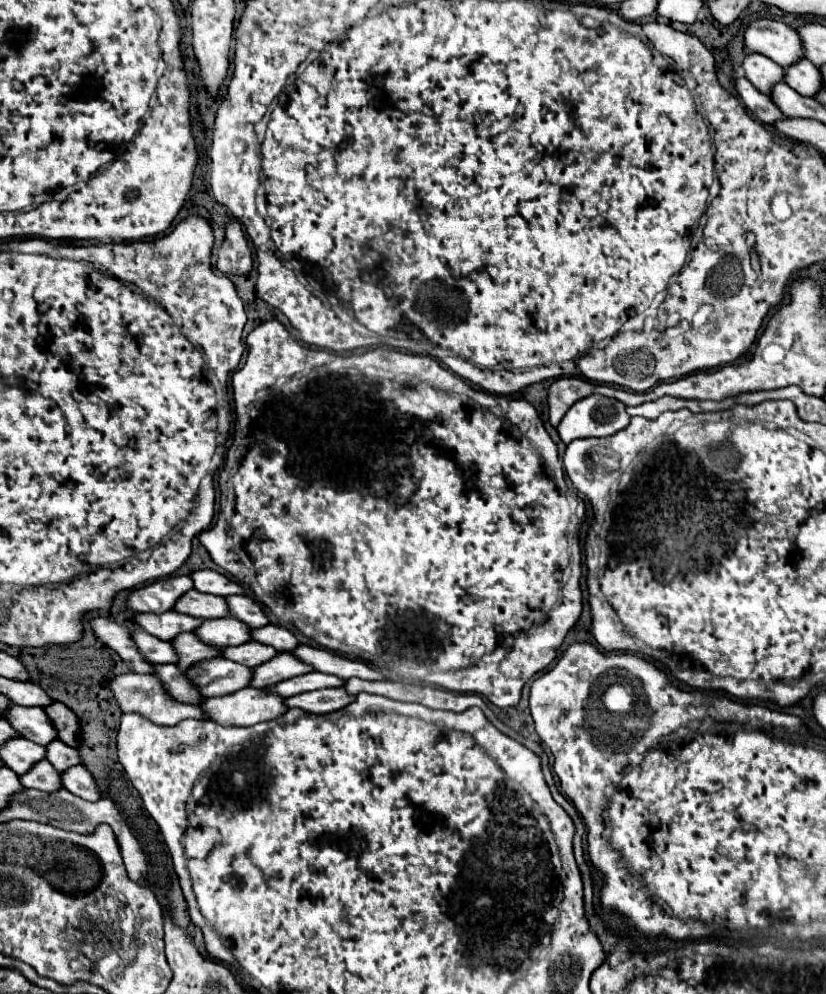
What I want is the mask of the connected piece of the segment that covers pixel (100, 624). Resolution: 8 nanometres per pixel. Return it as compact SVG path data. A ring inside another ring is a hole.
M101 616L91 618L91 628L93 628L93 634L95 634L103 644L107 644L109 648L113 648L123 660L129 660L129 662L133 664L133 670L135 670L135 672L149 674L149 670L153 670L153 664L145 662L145 660L141 658L141 654L137 652L137 648L133 646L127 628L115 624L115 622L109 620L109 618L101 618Z

